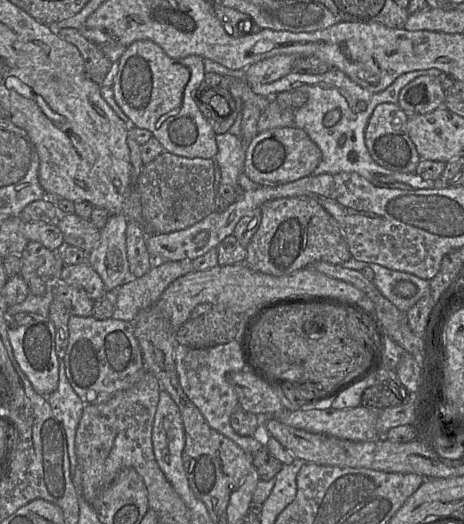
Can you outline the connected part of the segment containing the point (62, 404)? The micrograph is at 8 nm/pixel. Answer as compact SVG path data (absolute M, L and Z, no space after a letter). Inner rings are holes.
M58 357L58 364L59 364L59 380L58 380L58 387L57 389L49 394L46 399L51 407L51 410L54 414L54 416L58 419L58 421L61 422L67 439L67 450L68 455L70 459L70 470L71 470L71 477L74 478L75 470L77 467L77 455L75 450L75 436L76 436L76 430L77 426L79 424L84 403L82 402L81 398L75 393L72 386L70 385L67 377L66 377L66 371L65 371L65 365L64 362L60 362L60 359Z

